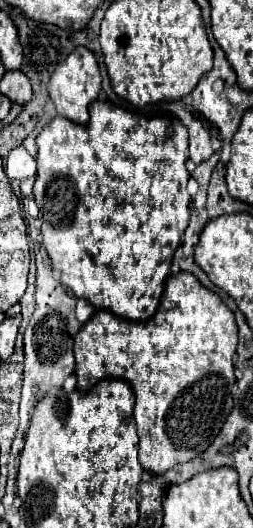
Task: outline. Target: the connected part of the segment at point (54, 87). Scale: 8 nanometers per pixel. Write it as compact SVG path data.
M79 46L75 52L71 52L51 74L49 80L49 96L55 104L55 110L59 116L69 118L75 124L87 124L89 120L89 104L97 98L101 90L101 74L97 66L97 58L91 50Z

